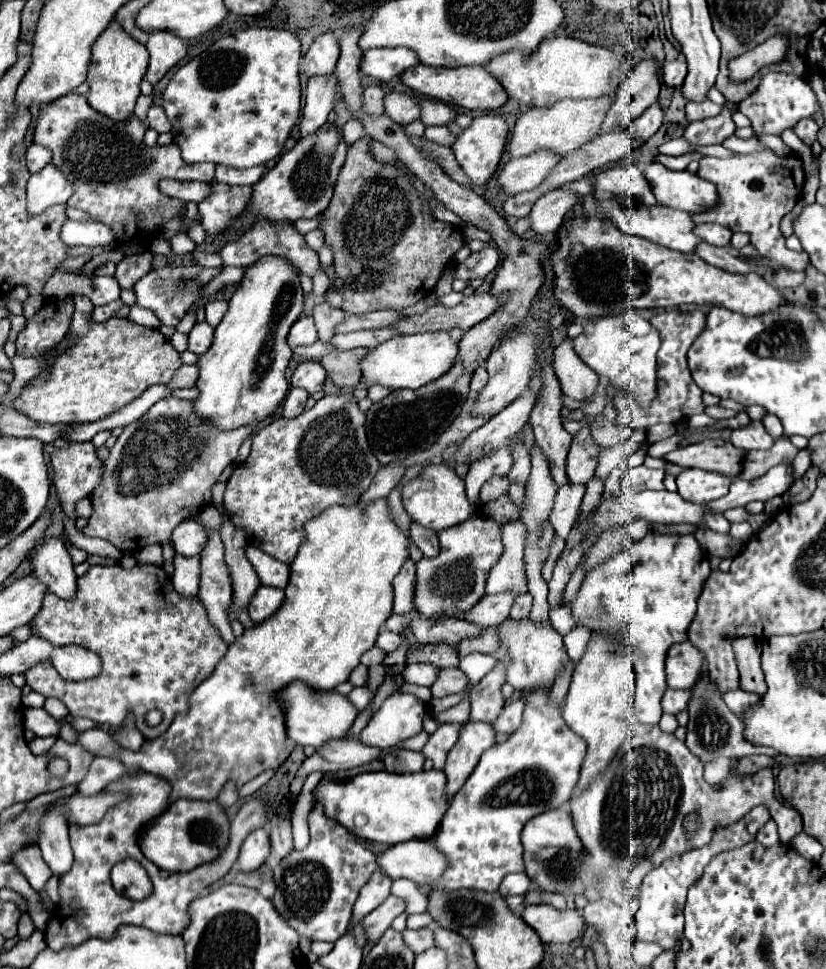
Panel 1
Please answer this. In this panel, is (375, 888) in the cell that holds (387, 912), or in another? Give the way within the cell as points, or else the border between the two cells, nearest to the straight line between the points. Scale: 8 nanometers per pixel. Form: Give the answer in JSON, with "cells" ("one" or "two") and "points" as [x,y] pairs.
{"cells":"two","points":[[368,943],[363,926],[364,919],[368,916],[368,913],[382,905],[392,893]]}

